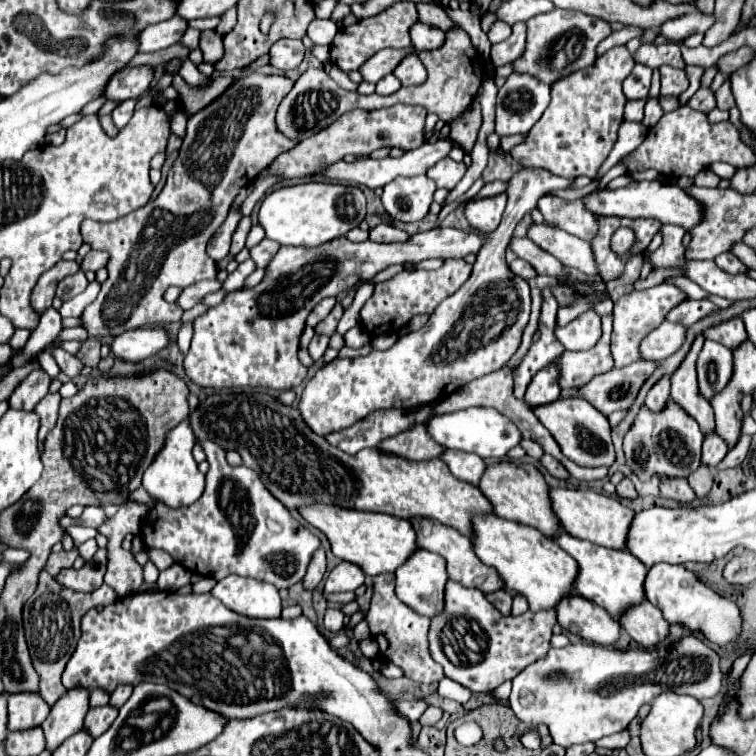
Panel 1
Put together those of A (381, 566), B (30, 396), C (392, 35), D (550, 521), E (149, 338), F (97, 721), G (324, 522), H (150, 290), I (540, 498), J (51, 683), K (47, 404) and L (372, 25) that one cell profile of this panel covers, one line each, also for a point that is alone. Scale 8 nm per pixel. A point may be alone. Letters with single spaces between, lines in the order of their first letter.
A G
B
C L
D I
E
F
H
J
K

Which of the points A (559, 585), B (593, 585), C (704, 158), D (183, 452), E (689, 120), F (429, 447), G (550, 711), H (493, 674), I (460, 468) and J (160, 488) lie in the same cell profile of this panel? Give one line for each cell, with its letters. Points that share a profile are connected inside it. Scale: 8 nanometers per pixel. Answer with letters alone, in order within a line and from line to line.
A
B
C E
D J
F
G
H
I

